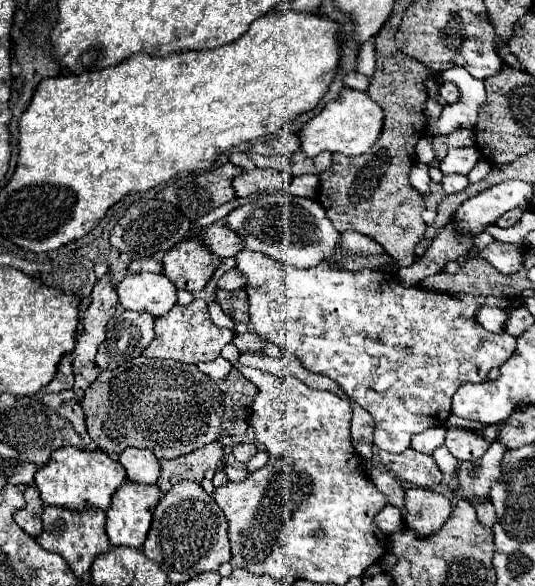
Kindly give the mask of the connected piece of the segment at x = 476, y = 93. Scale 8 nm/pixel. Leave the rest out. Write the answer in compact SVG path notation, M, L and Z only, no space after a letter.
M450 68L440 74L442 82L454 82L460 90L460 100L456 104L450 104L442 110L440 118L432 126L432 136L436 134L450 134L456 128L468 128L472 130L478 120L478 108L486 100L484 82L476 80L466 68Z

